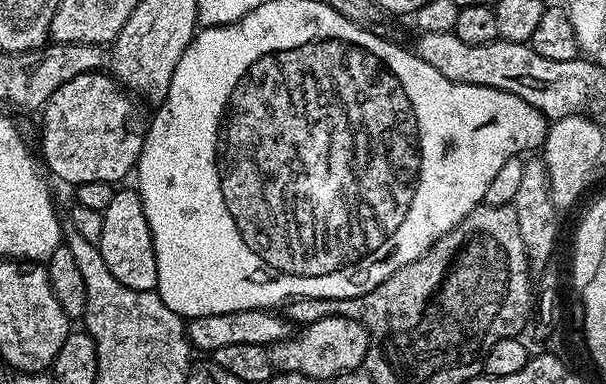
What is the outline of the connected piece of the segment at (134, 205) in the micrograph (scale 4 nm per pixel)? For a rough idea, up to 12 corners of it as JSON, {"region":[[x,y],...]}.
{"region":[[118,188],[95,244],[123,287],[156,290],[141,194]]}

